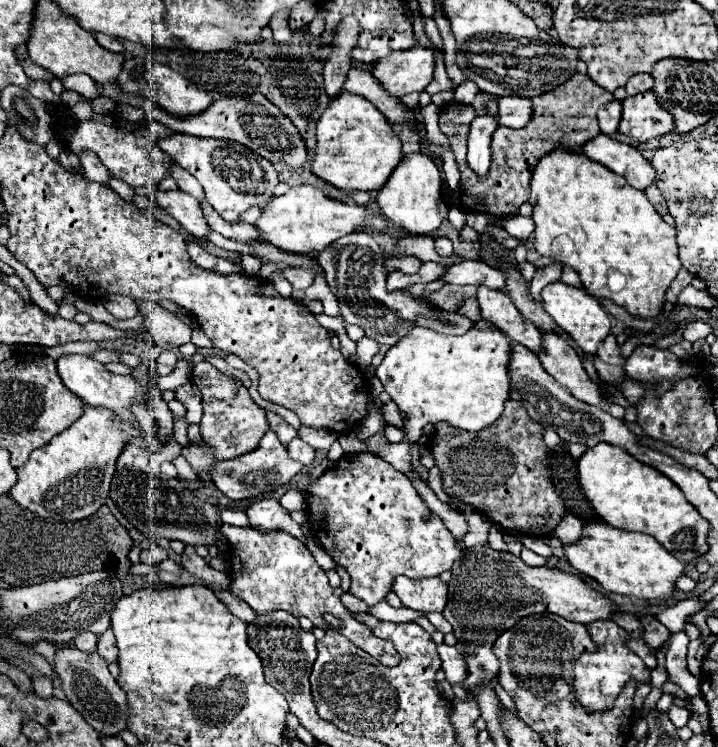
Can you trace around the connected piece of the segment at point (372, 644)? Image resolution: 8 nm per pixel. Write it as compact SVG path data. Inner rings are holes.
M222 524L220 530L228 536L230 542L230 592L242 598L256 614L272 612L272 610L286 610L292 616L306 616L316 626L324 628L322 614L330 612L342 622L342 634L350 638L358 648L368 652L384 666L396 666L400 656L392 642L380 640L372 636L366 624L360 624L352 618L352 614L342 606L340 598L334 596L334 590L328 584L324 570L316 564L310 550L300 544L300 540L292 538L286 532L272 530L272 532L258 532L254 528L238 528L230 524Z

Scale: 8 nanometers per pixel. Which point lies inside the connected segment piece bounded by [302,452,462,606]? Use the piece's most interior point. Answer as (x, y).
(367, 516)

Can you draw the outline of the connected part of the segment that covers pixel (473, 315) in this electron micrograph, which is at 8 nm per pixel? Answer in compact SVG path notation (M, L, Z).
M466 298L460 302L460 306L456 308L458 314L470 318L472 322L478 322L480 320L480 308L478 308L478 300L476 298Z

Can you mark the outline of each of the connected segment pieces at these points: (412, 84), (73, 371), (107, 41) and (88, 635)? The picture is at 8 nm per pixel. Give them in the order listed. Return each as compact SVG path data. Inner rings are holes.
M424 46L392 52L374 64L372 76L392 98L402 98L410 92L422 92L432 80L436 54L436 50Z
M64 354L62 358L56 360L58 366L58 376L62 380L62 384L76 396L80 396L80 400L84 400L86 404L92 406L102 406L108 410L118 412L116 418L130 422L134 426L140 428L140 424L136 422L136 418L130 412L130 402L132 400L142 400L142 388L138 384L138 380L134 380L132 376L116 376L112 372L108 372L104 368L104 364L96 362L90 356L80 356L80 354Z
M96 34L96 40L100 42L100 46L102 48L106 48L106 50L112 50L112 52L124 52L124 48L122 48L122 44L120 44L120 40L118 38L112 38L112 36L104 36L104 34Z
M80 632L74 636L74 646L84 652L96 652L96 640L98 636L92 632Z

